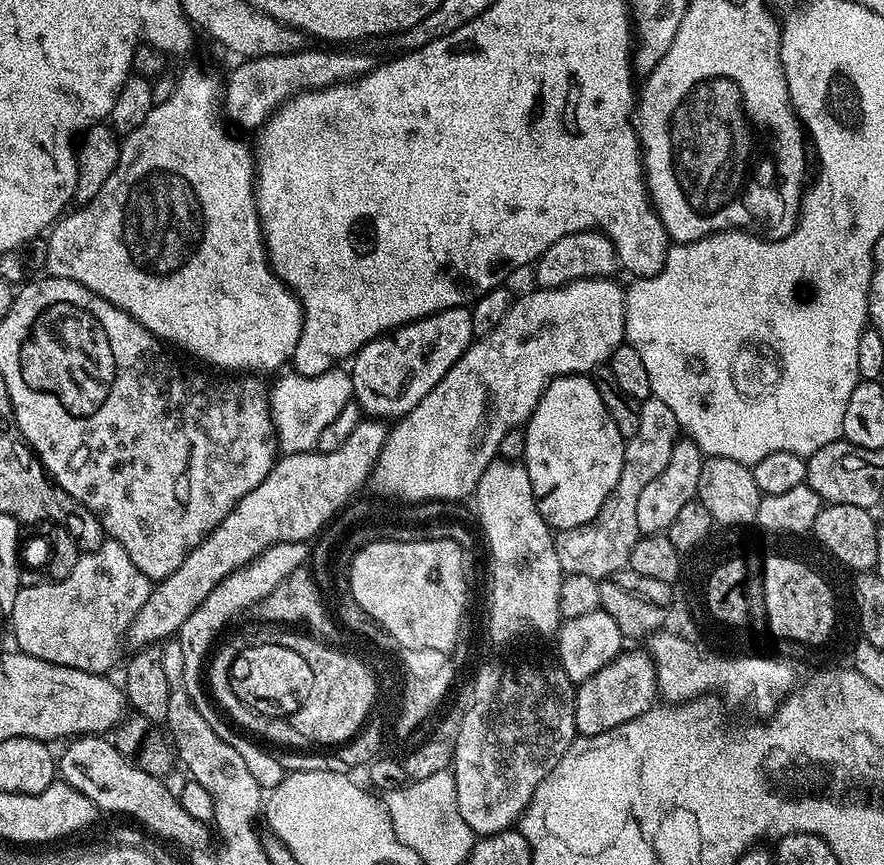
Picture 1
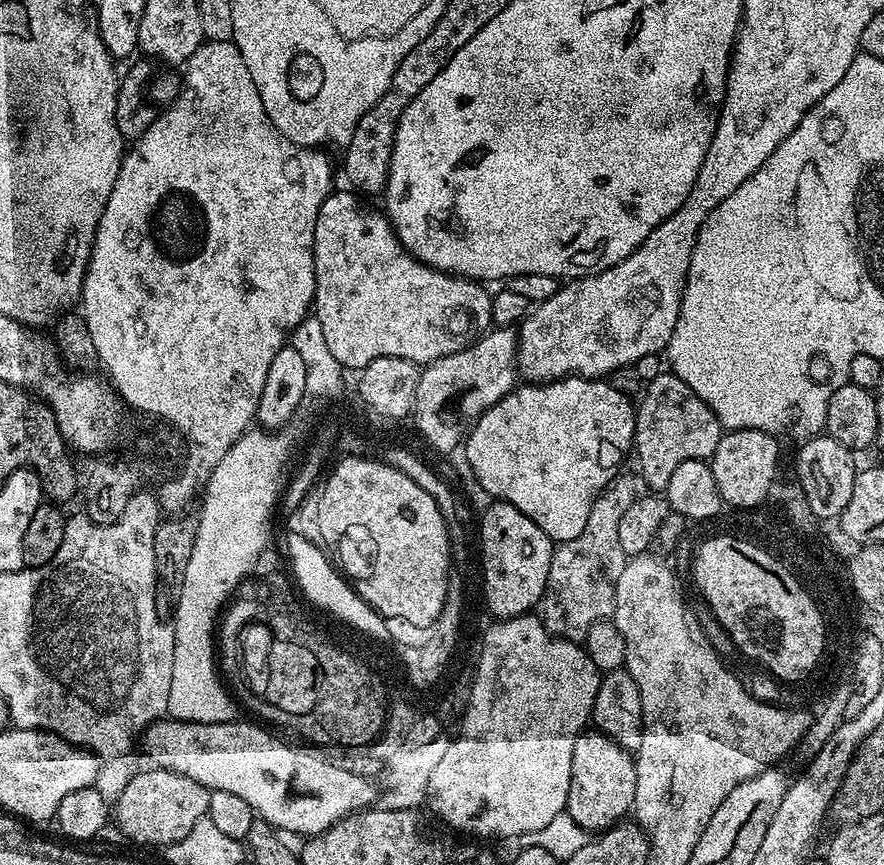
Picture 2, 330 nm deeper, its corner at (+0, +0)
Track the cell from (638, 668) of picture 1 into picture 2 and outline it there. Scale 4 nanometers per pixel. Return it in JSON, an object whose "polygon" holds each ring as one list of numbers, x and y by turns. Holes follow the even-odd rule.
{"polygon":[[585,730,574,742,574,754,570,758,570,794,566,814,579,828,585,830,607,830,624,816,633,811,634,790,636,789,636,762,633,753,627,752,621,744,614,743,605,733,599,730]]}

